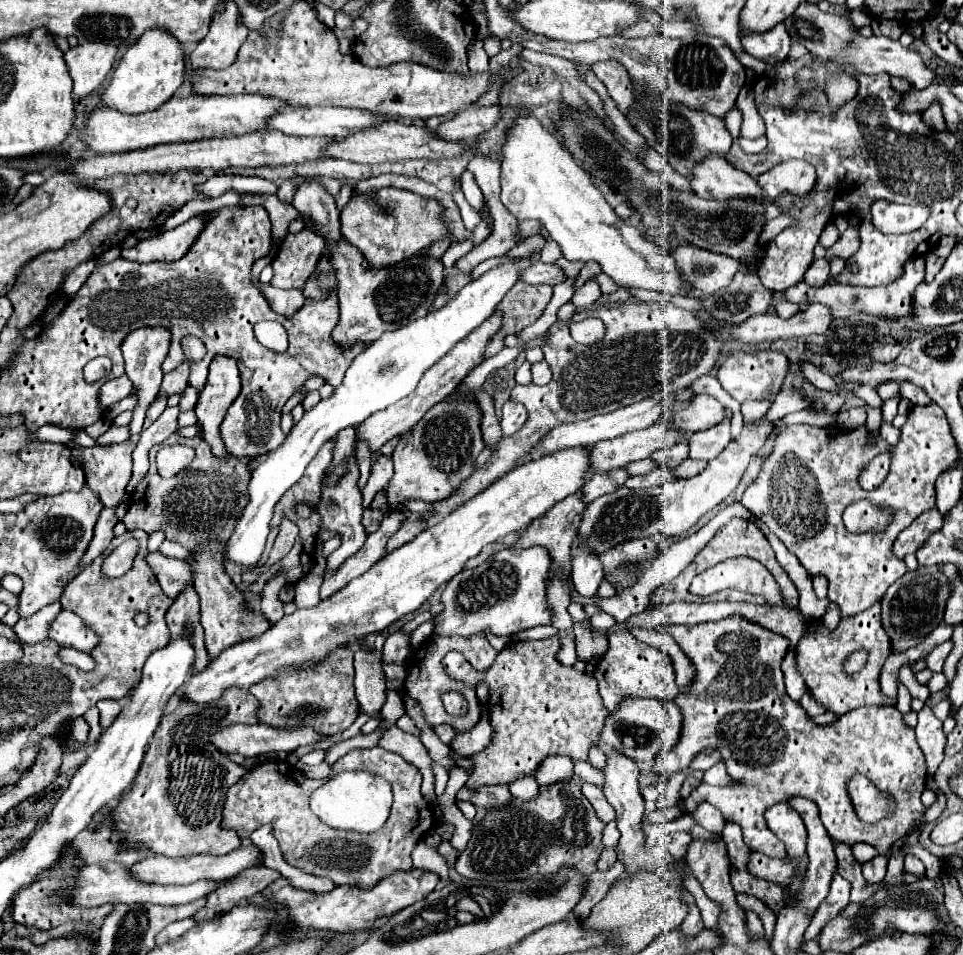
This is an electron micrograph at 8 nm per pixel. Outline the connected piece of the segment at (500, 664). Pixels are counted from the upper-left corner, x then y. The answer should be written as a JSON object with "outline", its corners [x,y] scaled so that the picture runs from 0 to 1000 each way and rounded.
{"outline":[[[571,667],[563,671],[536,671],[523,677],[513,696],[502,705],[492,702],[481,686],[475,682],[466,683],[459,691],[465,707],[492,720],[504,713],[507,715],[508,751],[511,759],[509,780],[490,791],[492,805],[484,824],[496,822],[513,822],[513,820],[530,820],[542,812],[555,812],[559,799],[569,791],[588,791],[594,795],[609,795],[615,778],[621,776],[621,768],[625,763],[625,755],[629,753],[629,742],[625,732],[621,730],[619,713],[613,705],[600,705],[596,698],[586,698],[579,694],[577,684],[582,680],[582,669]]]}

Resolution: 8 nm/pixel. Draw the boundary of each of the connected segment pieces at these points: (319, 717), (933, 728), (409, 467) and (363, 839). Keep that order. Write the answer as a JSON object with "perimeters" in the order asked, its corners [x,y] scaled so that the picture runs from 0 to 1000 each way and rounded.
{"perimeters":[[[[349,680],[318,701],[297,701],[291,709],[278,709],[260,719],[260,726],[270,734],[268,751],[276,759],[305,761],[324,759],[332,768],[353,768],[372,751],[372,732],[368,730],[368,696],[363,680]]],[[[962,739],[953,747],[950,768],[953,772],[953,780],[962,791],[964,809],[968,812],[974,805],[974,801],[978,799],[982,770],[978,768],[978,755],[974,755],[967,740]]],[[[490,416],[474,422],[451,424],[430,447],[430,451],[411,466],[409,499],[403,506],[403,525],[415,527],[422,520],[440,525],[461,525],[476,516],[478,508],[494,493],[494,481],[503,470],[498,455],[498,430]]],[[[395,782],[368,784],[345,801],[344,812],[374,805],[399,814],[409,828],[405,855],[399,866],[388,872],[345,872],[345,868],[339,862],[330,860],[330,855],[320,845],[324,826],[332,824],[337,818],[318,814],[299,797],[270,799],[260,805],[247,820],[243,820],[235,830],[231,864],[243,868],[249,876],[258,876],[266,866],[280,862],[285,868],[285,876],[291,881],[295,899],[301,906],[318,914],[343,918],[347,927],[372,927],[384,931],[393,920],[401,918],[401,914],[411,914],[411,910],[428,910],[426,893],[430,885],[440,876],[440,872],[449,866],[449,849],[436,832],[436,807],[430,801],[422,799],[415,791],[403,788]]]]}

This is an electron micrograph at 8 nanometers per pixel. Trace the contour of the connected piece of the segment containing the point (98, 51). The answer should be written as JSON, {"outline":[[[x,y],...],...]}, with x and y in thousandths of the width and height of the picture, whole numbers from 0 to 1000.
{"outline":[[[98,43],[73,49],[66,55],[66,64],[77,85],[79,102],[91,102],[106,89],[106,85],[110,83],[110,79],[118,68],[120,55],[123,55],[120,47],[98,45]]]}

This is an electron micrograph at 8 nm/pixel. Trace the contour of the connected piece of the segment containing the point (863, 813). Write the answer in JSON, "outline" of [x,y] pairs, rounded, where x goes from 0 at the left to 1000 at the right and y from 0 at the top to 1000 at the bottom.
{"outline":[[[889,812],[883,818],[883,835],[891,855],[899,862],[910,862],[918,855],[924,855],[928,843],[924,837],[897,812]]]}

